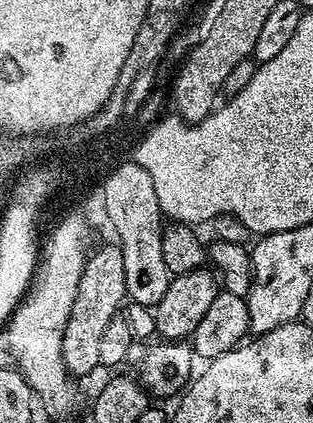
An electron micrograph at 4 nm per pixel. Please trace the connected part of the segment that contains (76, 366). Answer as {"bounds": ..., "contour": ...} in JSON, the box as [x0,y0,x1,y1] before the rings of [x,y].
{"bounds":[62,245,127,376],"contour":[[[117,245],[102,247],[99,251],[89,252],[87,261],[82,267],[80,285],[76,289],[76,301],[72,305],[70,319],[66,323],[66,335],[62,339],[62,356],[66,370],[71,376],[86,375],[93,367],[99,366],[100,337],[105,325],[119,314],[118,306],[127,302],[126,282],[124,281],[124,257]]]}

